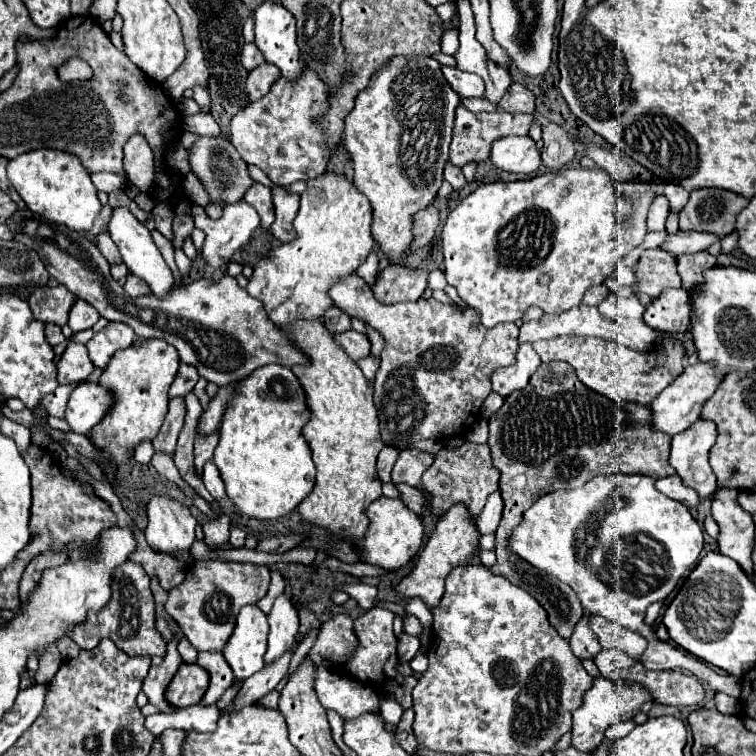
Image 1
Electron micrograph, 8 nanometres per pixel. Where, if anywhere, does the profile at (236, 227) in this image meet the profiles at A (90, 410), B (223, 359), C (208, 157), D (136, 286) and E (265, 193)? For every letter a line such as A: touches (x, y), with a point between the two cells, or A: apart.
A: apart
B: touches (218, 278)
C: touches (234, 202)
D: apart
E: touches (254, 209)

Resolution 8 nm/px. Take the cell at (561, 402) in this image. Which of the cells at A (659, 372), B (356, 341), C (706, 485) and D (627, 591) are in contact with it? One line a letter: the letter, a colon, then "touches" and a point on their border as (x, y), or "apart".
A: touches (591, 388)
B: apart
C: touches (668, 456)
D: touches (552, 492)

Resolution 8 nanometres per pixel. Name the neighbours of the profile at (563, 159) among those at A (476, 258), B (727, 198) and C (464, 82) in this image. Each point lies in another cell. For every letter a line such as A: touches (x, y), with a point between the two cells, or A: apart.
A: touches (556, 170)
B: apart
C: apart

